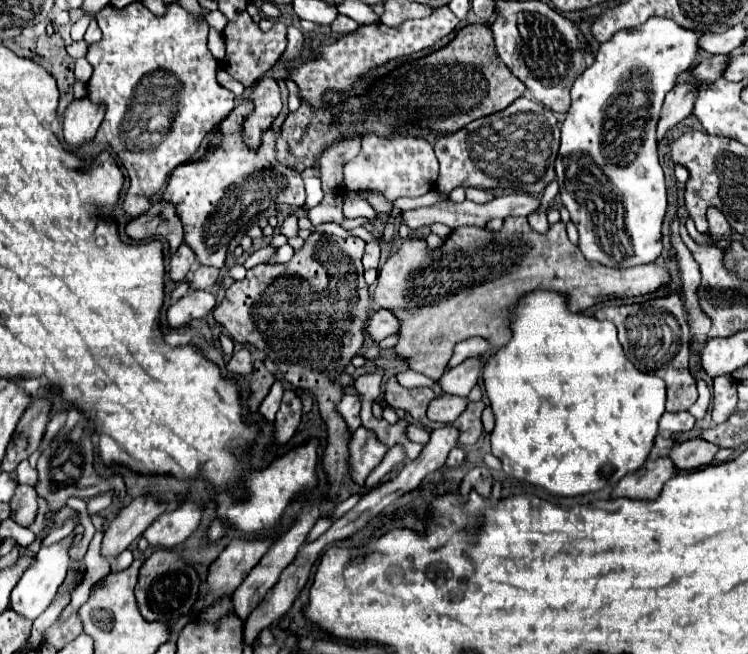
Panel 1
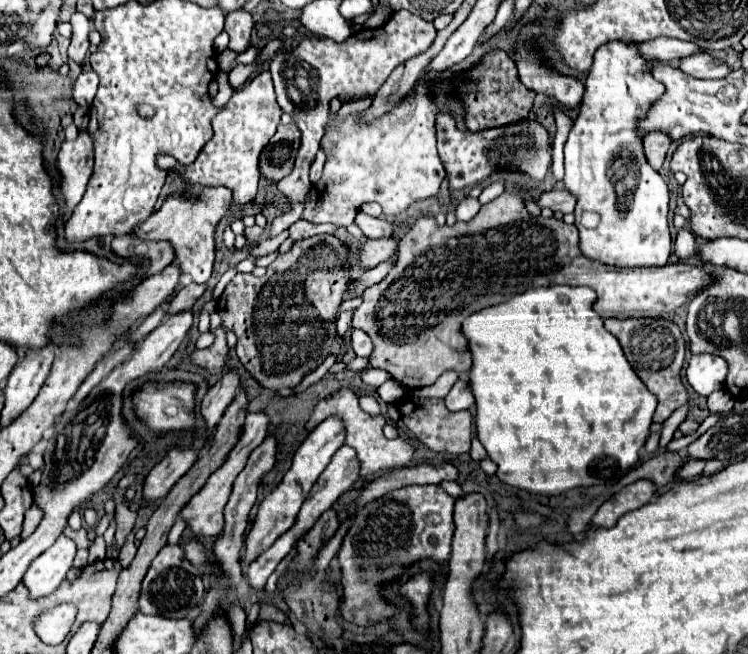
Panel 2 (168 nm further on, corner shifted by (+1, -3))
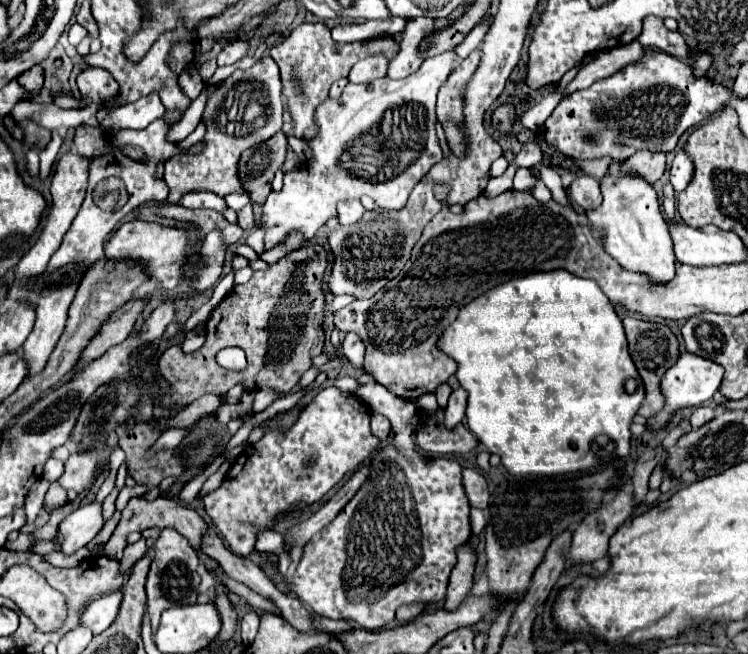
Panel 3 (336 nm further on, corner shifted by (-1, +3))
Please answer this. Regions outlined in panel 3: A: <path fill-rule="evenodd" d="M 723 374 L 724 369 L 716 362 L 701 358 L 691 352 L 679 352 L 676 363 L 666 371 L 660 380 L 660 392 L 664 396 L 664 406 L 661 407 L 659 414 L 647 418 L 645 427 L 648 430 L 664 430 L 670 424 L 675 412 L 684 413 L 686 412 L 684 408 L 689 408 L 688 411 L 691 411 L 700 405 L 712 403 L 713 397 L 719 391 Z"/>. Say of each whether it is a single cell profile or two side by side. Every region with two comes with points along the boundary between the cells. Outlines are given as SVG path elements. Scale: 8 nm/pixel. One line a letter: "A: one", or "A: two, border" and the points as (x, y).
A: one

